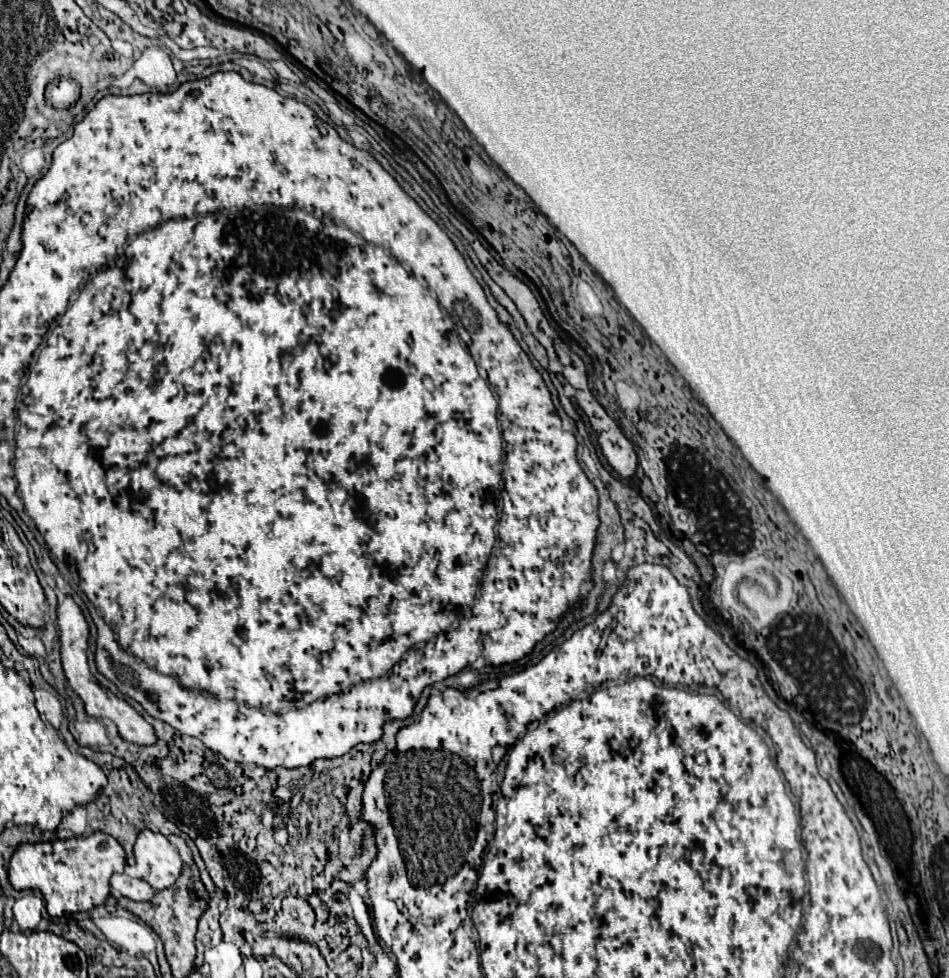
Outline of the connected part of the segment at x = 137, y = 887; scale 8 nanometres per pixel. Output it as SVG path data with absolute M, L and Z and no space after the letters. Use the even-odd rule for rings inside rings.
M125 872L123 874L113 874L111 876L111 888L125 896L125 898L131 898L131 900L139 900L139 902L145 902L145 900L151 900L155 890L141 878L131 878L127 876Z

